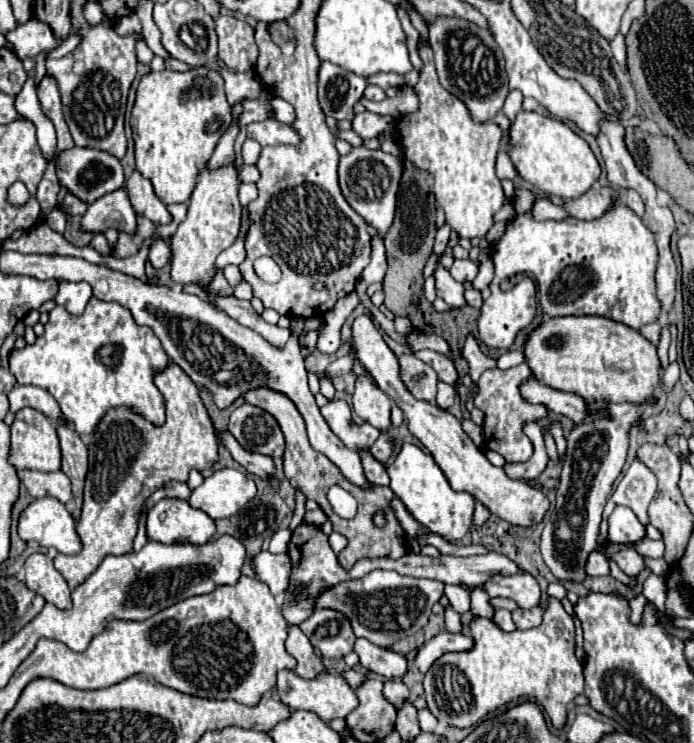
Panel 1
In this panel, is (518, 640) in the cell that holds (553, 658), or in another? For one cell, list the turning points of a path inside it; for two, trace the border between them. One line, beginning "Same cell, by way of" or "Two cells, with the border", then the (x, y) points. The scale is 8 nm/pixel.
Same cell, by way of (546, 647)

